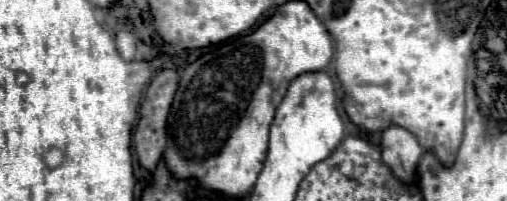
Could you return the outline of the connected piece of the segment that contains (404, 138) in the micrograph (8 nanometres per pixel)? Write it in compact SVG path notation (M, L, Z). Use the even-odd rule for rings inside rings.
M389 125L381 131L381 145L383 161L393 169L395 177L405 183L413 181L417 163L423 155L423 147L419 145L417 137L399 125Z

